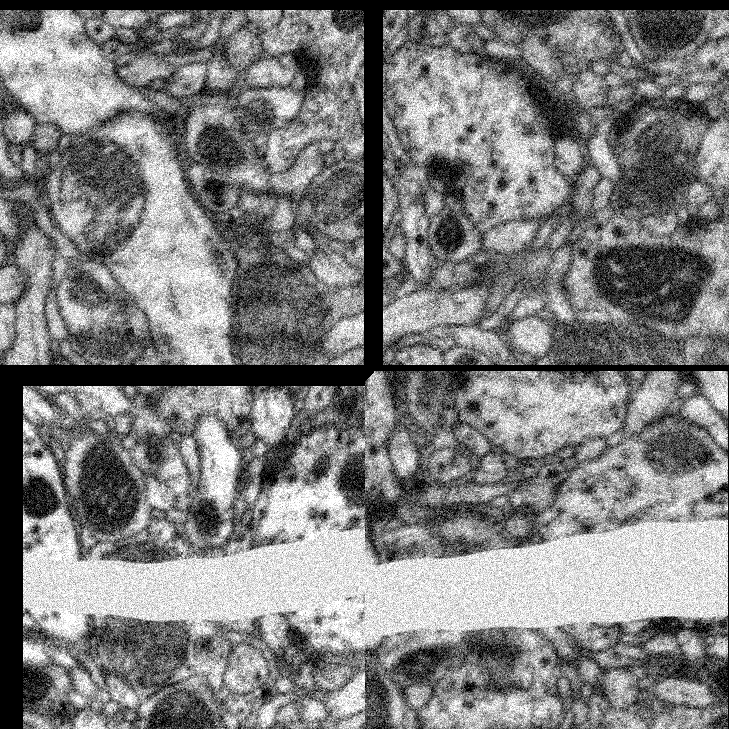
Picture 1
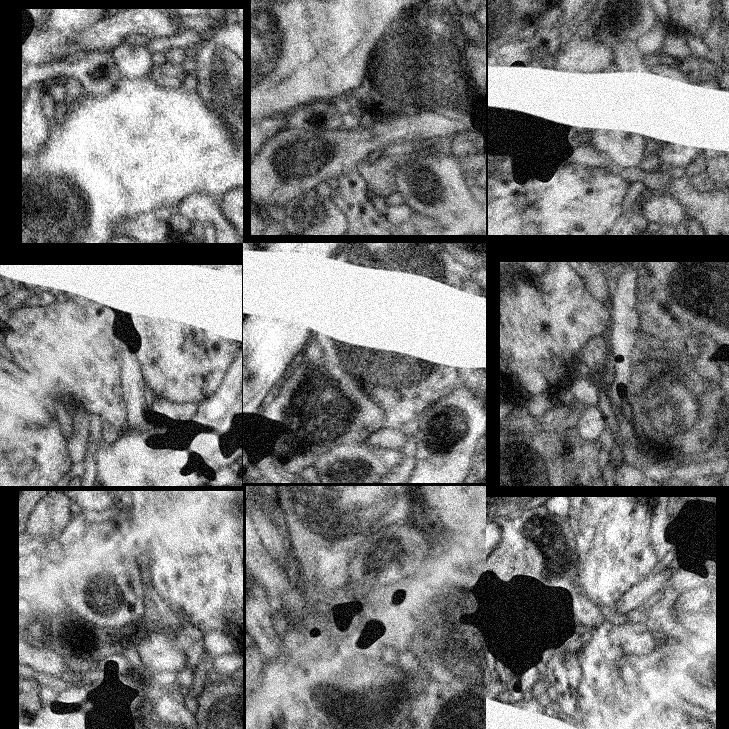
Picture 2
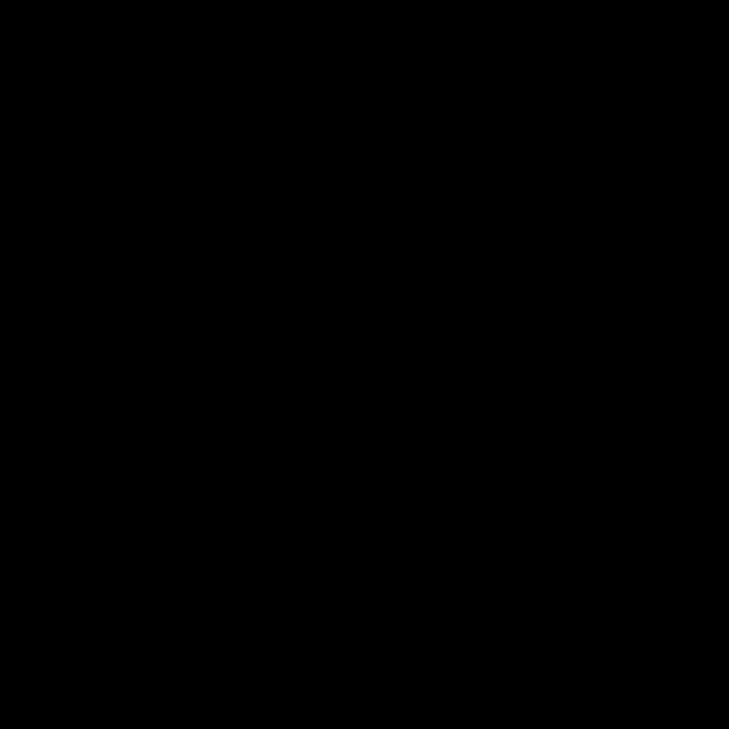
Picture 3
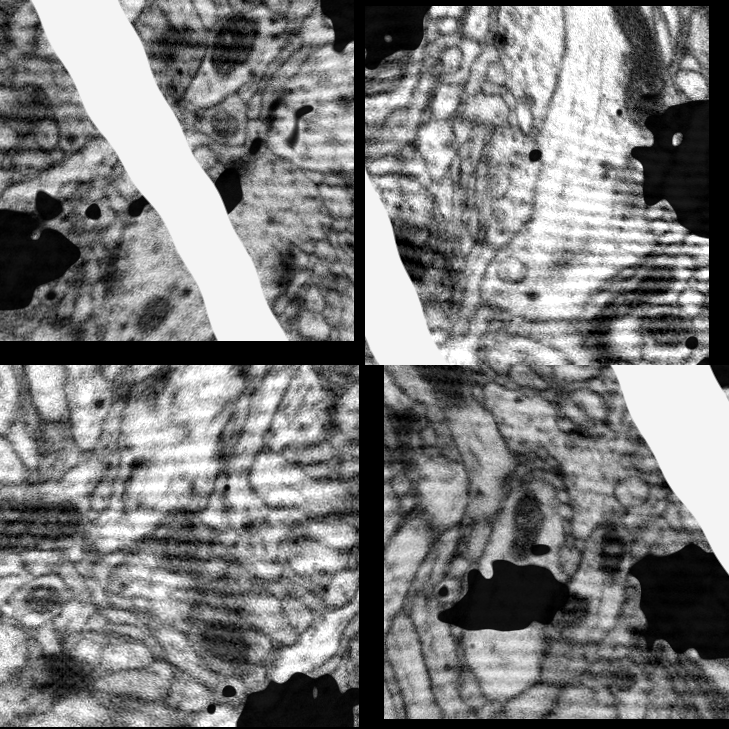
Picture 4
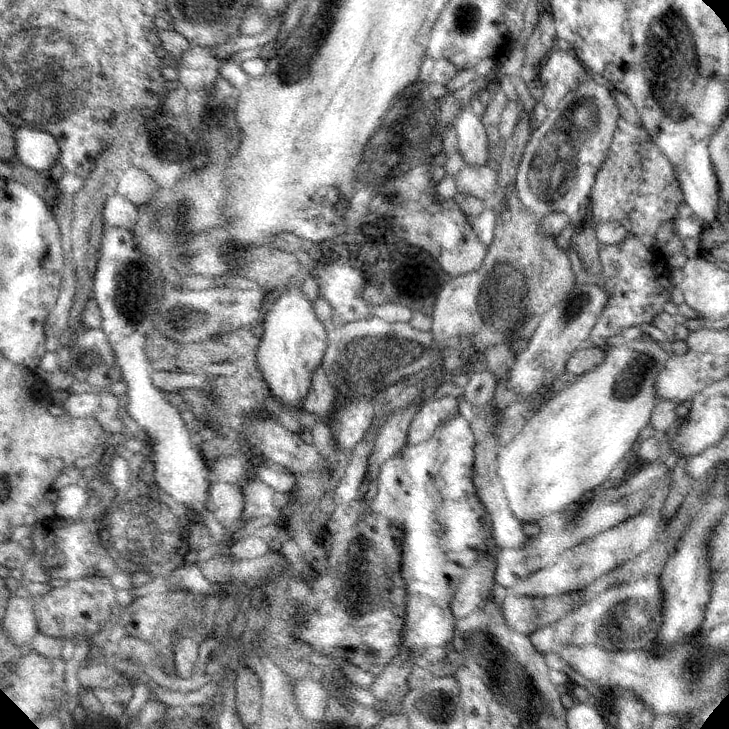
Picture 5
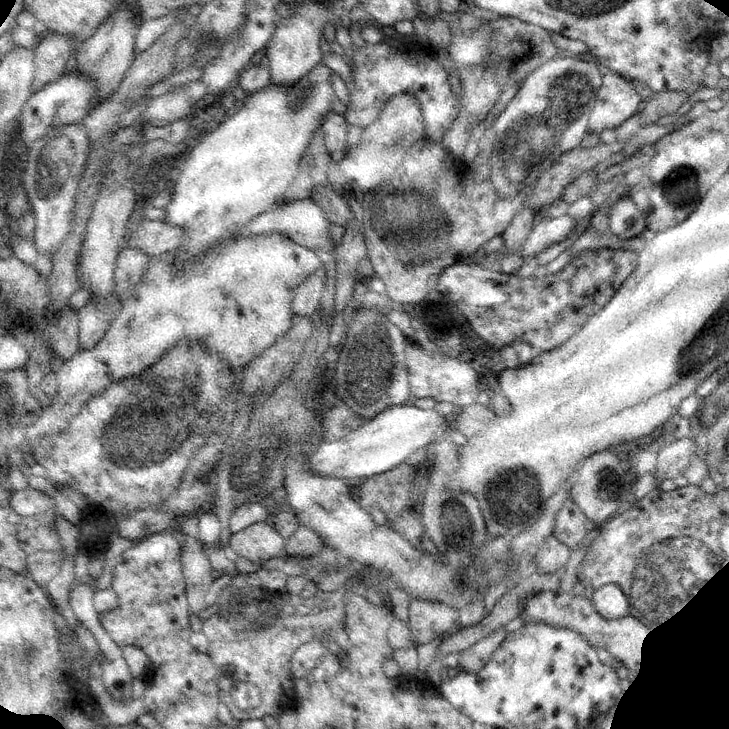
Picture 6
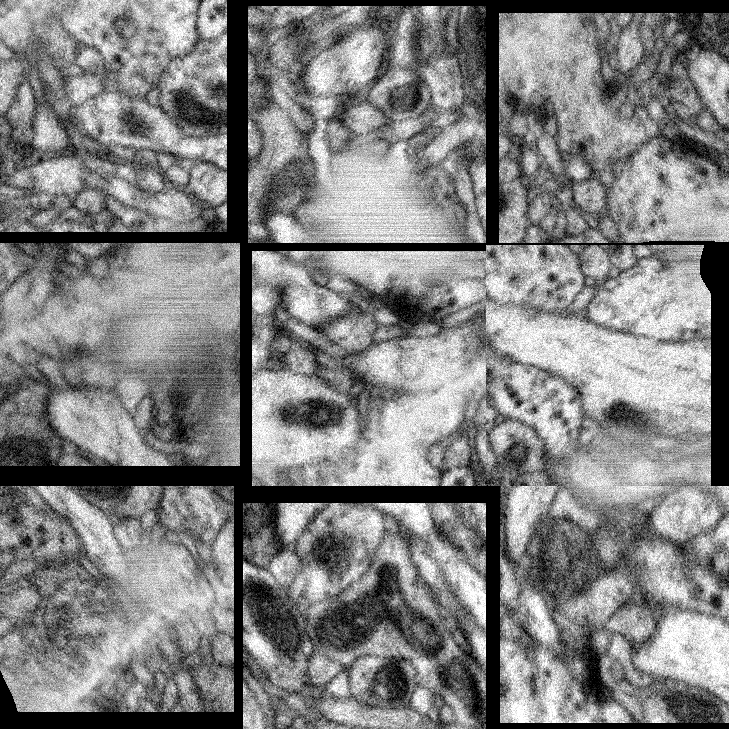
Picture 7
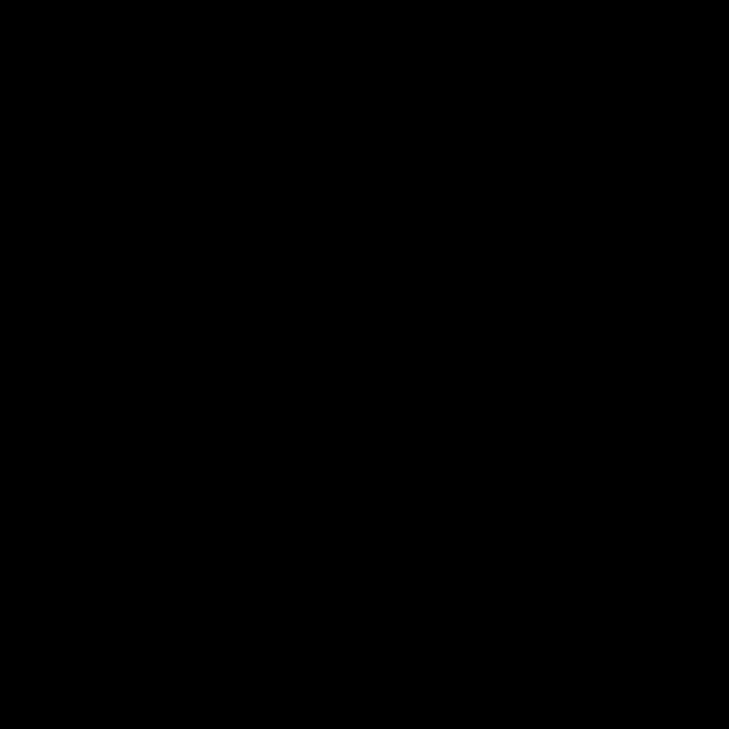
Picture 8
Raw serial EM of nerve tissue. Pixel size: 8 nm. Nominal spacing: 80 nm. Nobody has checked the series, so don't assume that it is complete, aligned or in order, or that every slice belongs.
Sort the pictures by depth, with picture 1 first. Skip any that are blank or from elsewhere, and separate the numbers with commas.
1, 2, 7, 4, 5, 6

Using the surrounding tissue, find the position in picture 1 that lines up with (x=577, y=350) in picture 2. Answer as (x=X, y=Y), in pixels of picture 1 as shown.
(x=544, y=143)

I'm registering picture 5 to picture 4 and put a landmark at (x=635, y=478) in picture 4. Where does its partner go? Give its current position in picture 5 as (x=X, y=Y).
(x=597, y=250)

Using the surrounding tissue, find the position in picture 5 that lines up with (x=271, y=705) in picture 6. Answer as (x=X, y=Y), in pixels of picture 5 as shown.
(x=36, y=537)

